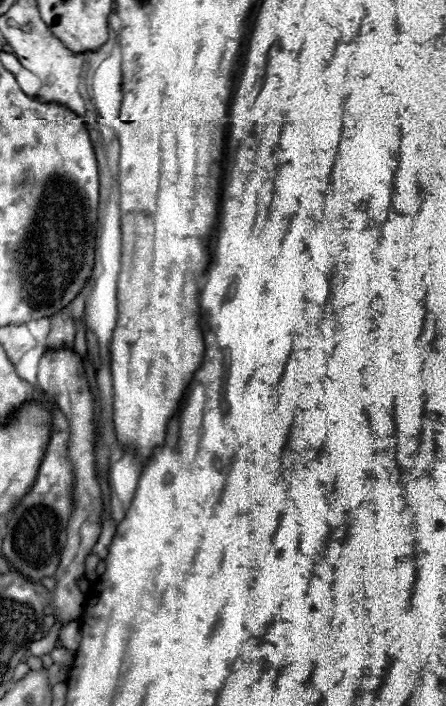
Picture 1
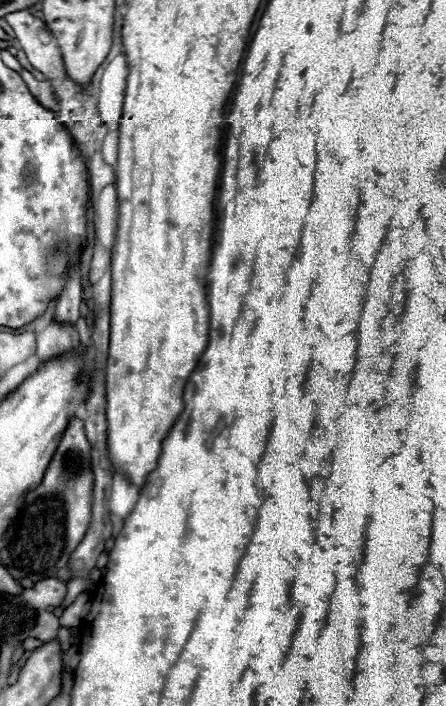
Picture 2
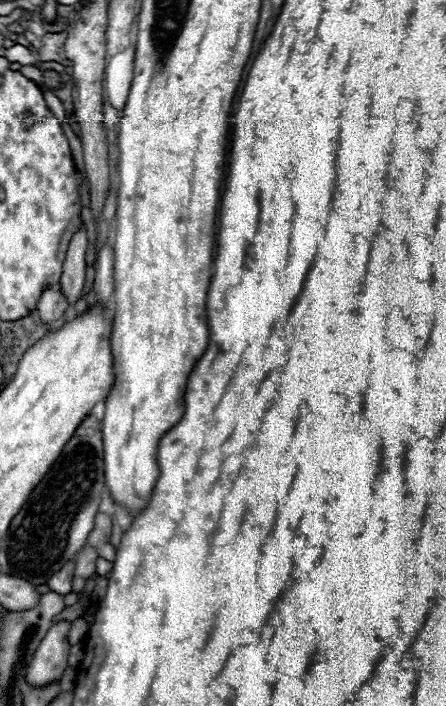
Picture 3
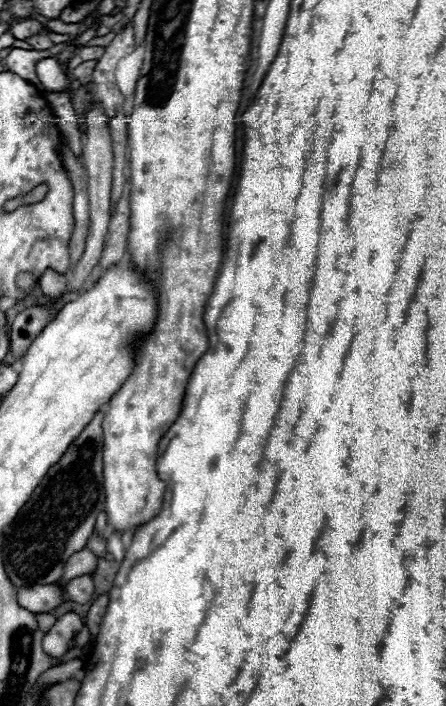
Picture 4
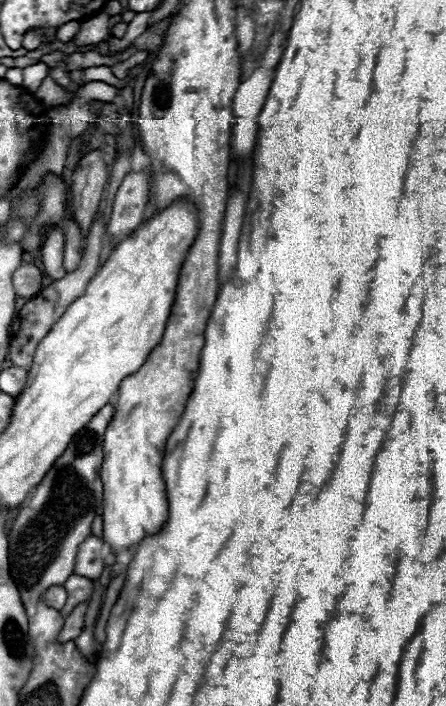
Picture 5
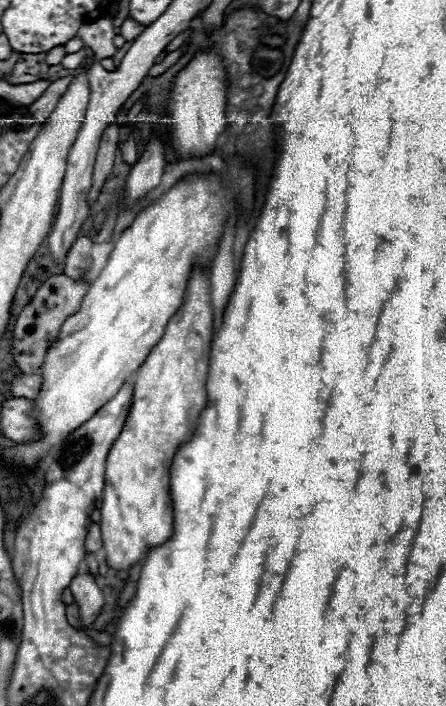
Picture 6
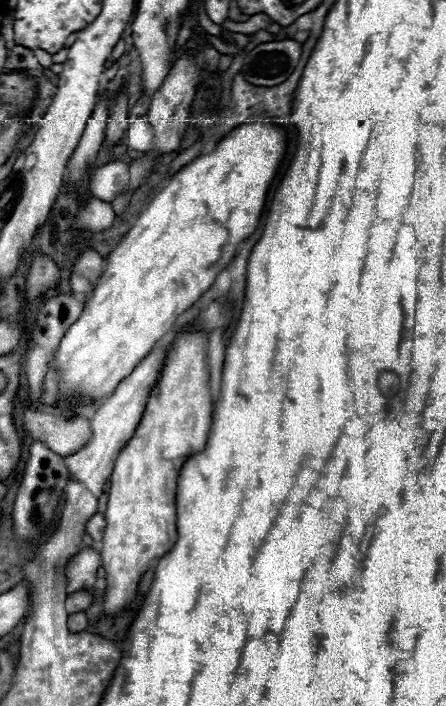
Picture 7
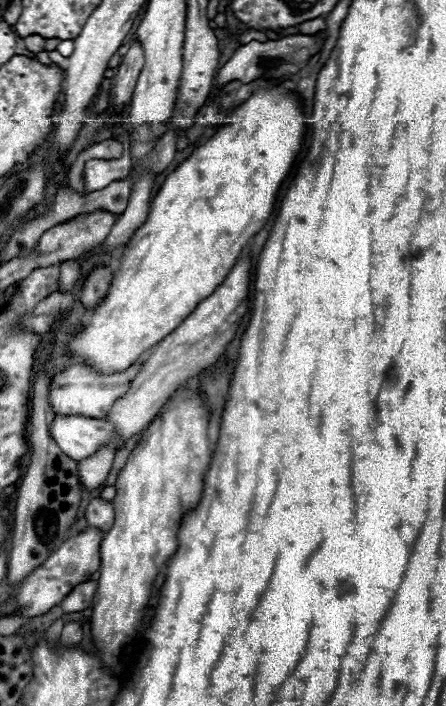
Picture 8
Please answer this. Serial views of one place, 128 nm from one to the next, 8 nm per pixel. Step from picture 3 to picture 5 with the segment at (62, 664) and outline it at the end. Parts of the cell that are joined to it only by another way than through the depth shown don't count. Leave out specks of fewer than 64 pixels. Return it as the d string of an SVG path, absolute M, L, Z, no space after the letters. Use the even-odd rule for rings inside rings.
M82 602L82 604L78 604L78 606L72 610L72 614L66 618L64 628L62 628L62 632L60 632L60 642L64 642L64 640L74 640L74 638L80 636L82 628L84 628L86 610L88 610L88 602Z

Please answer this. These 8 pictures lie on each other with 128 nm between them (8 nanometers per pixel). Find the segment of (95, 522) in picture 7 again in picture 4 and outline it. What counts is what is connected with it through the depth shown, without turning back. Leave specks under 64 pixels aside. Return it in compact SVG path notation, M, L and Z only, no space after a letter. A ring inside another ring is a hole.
M82 548L80 552L72 554L68 558L68 564L64 566L64 582L76 578L76 576L84 576L84 574L92 574L98 568L98 558L92 550Z

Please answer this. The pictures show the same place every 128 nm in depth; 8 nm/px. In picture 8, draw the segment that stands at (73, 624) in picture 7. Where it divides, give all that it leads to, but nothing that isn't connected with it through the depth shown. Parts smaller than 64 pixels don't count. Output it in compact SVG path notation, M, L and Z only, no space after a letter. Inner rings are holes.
M68 622L62 630L62 638L64 646L78 646L78 642L82 640L82 628L76 622Z

